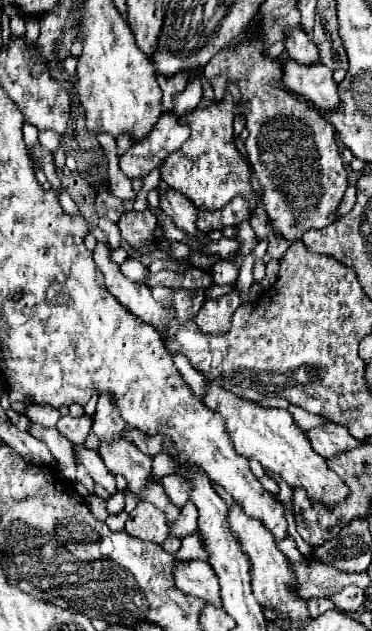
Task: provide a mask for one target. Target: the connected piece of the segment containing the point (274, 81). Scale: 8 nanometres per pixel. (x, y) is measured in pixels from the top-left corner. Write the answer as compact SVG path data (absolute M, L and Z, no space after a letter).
M256 32L240 38L232 50L224 48L212 56L204 66L204 78L210 80L226 74L230 80L238 80L242 104L246 106L246 128L250 132L246 150L264 190L270 226L296 242L306 230L324 228L334 222L336 208L348 188L346 168L338 154L334 128L318 110L280 86L280 62L266 60L260 48L262 44Z

